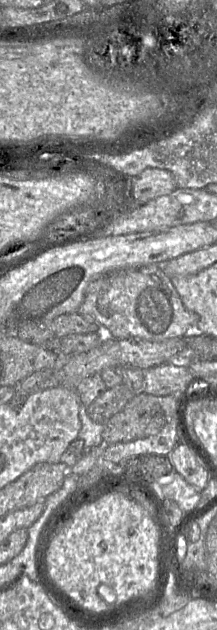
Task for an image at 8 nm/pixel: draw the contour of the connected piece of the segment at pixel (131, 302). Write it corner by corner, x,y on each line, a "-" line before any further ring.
158,264
123,269
94,280
78,313
94,319
114,338
150,341
183,338
192,327
197,327
199,320
196,313
184,306
170,277

